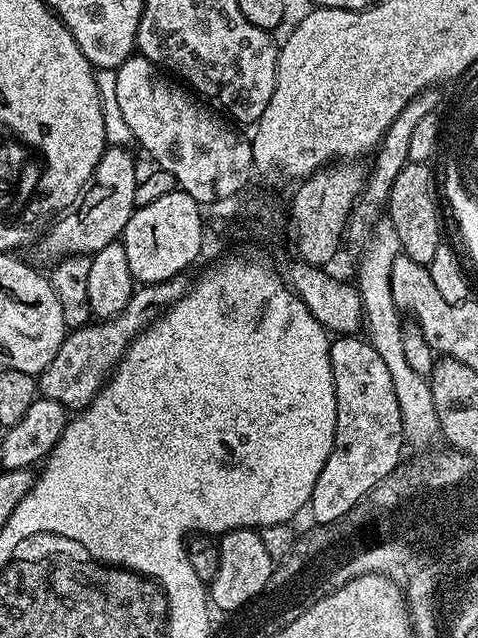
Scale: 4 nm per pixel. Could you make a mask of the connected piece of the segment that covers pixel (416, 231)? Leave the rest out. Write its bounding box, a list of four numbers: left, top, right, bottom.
[385,163,443,266]

